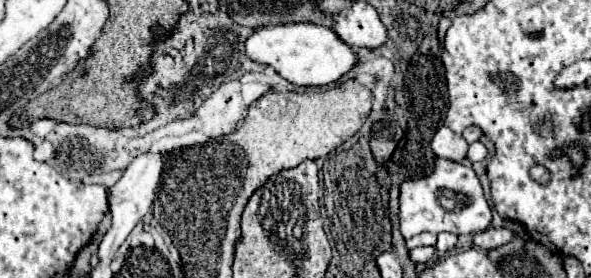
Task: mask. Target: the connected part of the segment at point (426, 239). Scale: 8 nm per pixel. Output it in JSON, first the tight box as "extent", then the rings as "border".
{"extent":[407,233,437,249],"border":[[[419,233],[419,235],[415,235],[415,237],[411,237],[407,241],[407,247],[413,249],[413,247],[423,247],[423,245],[435,245],[435,241],[437,241],[435,235],[431,235],[431,233]]]}

